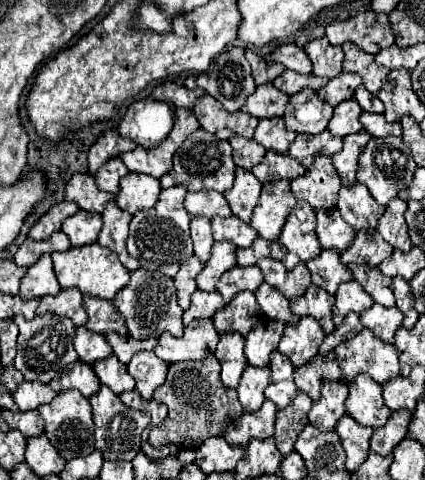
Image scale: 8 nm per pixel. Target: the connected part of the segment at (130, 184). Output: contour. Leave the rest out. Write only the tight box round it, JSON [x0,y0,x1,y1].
[115,172,161,214]

